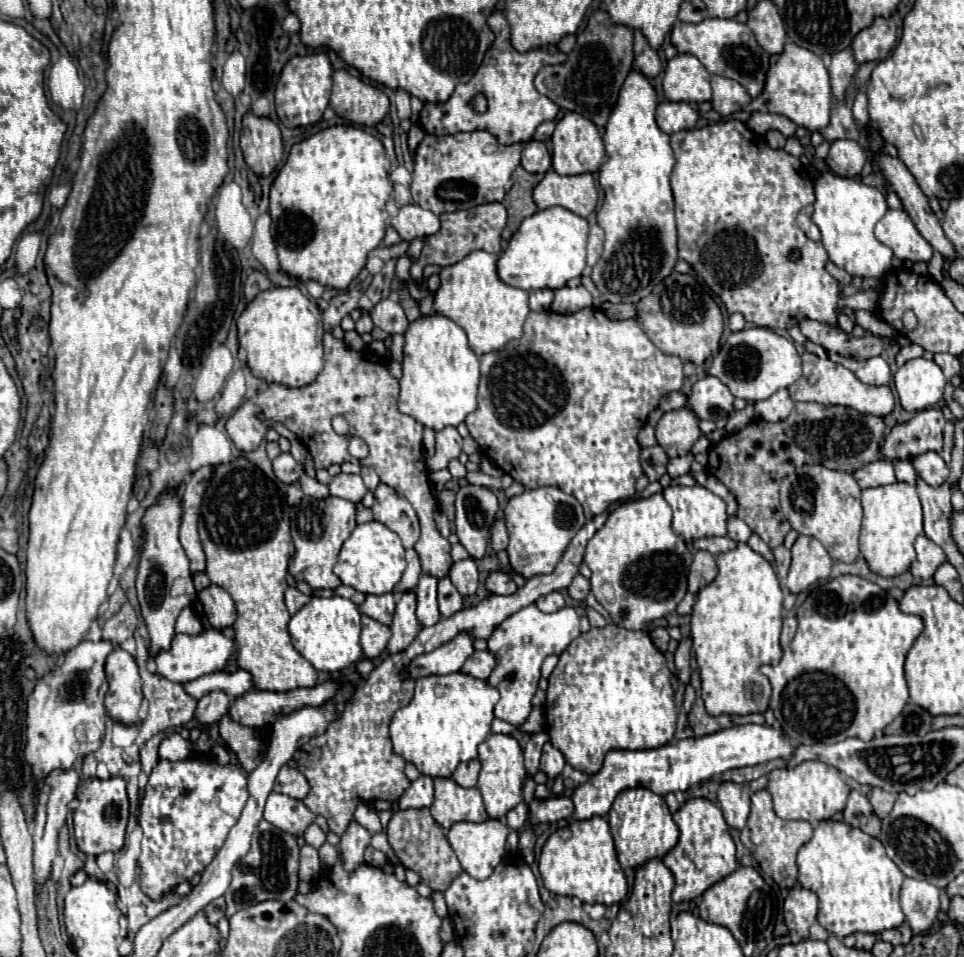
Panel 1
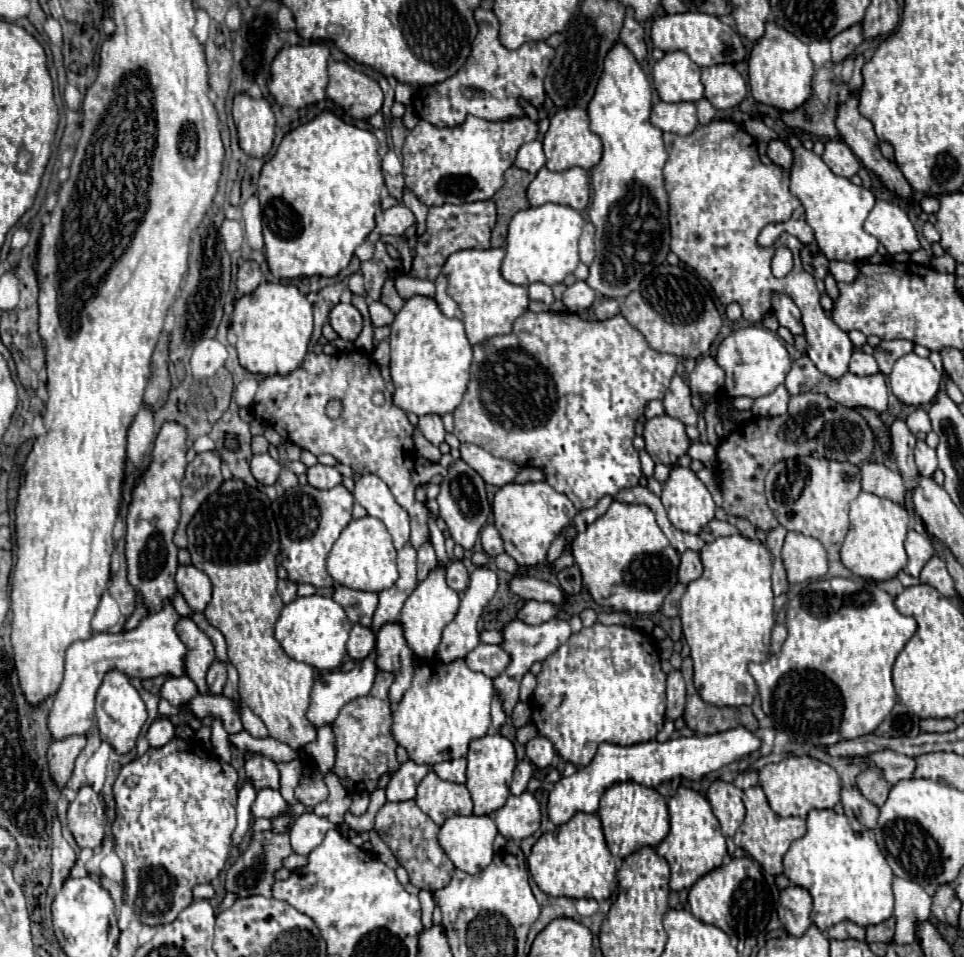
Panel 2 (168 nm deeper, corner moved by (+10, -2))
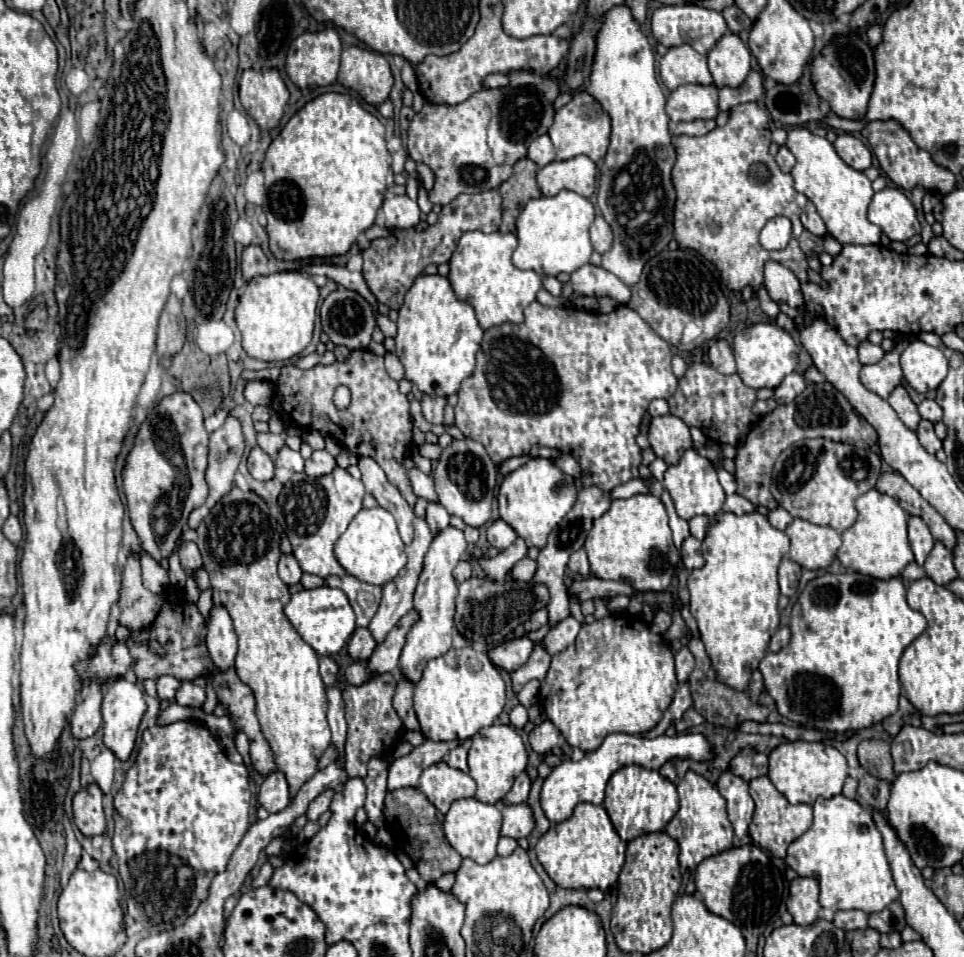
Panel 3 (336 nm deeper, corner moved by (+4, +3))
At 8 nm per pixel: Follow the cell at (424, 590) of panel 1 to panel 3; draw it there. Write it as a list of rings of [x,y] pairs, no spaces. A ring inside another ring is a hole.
[[[427,503],[427,523],[431,527],[431,533],[439,533],[449,525],[449,513],[441,503]]]

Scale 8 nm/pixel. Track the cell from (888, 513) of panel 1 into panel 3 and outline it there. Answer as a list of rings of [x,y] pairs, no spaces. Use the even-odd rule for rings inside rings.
[[[871,489],[865,495],[861,495],[855,501],[855,507],[857,507],[859,517],[857,517],[855,525],[849,527],[843,533],[843,545],[837,551],[837,559],[841,561],[841,565],[845,569],[853,569],[861,575],[869,575],[869,577],[875,577],[875,579],[893,579],[893,577],[897,577],[913,561],[913,551],[911,551],[909,539],[907,539],[907,517],[909,515],[899,507],[899,503],[895,499],[879,493],[877,489]]]

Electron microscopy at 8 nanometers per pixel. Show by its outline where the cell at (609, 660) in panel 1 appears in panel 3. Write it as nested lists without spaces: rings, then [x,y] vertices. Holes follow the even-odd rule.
[[[607,615],[591,625],[583,625],[575,643],[561,653],[553,655],[547,677],[541,681],[539,701],[547,713],[547,719],[561,731],[571,747],[579,747],[585,753],[595,751],[609,733],[647,733],[653,729],[675,693],[675,665],[673,653],[665,639],[649,629],[639,617]]]

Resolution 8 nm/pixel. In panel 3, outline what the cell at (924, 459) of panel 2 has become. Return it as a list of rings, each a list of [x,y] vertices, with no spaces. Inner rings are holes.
[[[921,419],[921,421],[919,421],[917,437],[919,437],[921,445],[923,445],[929,453],[937,453],[937,451],[941,449],[941,441],[939,441],[939,437],[937,437],[935,431],[933,431],[933,423],[931,423],[931,421],[927,421],[927,419]]]

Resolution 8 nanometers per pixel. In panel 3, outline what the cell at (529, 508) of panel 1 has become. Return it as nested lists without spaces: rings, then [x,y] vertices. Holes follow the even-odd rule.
[[[531,457],[525,465],[505,475],[499,487],[499,515],[509,523],[519,537],[527,541],[529,547],[543,549],[551,529],[567,515],[577,497],[577,479],[563,473],[551,459]]]

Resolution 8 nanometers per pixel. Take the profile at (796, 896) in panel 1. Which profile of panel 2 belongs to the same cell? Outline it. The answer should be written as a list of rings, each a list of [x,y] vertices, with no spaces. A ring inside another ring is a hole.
[[[789,886],[779,894],[779,922],[791,936],[801,936],[809,926],[811,914],[811,896],[805,888]]]

